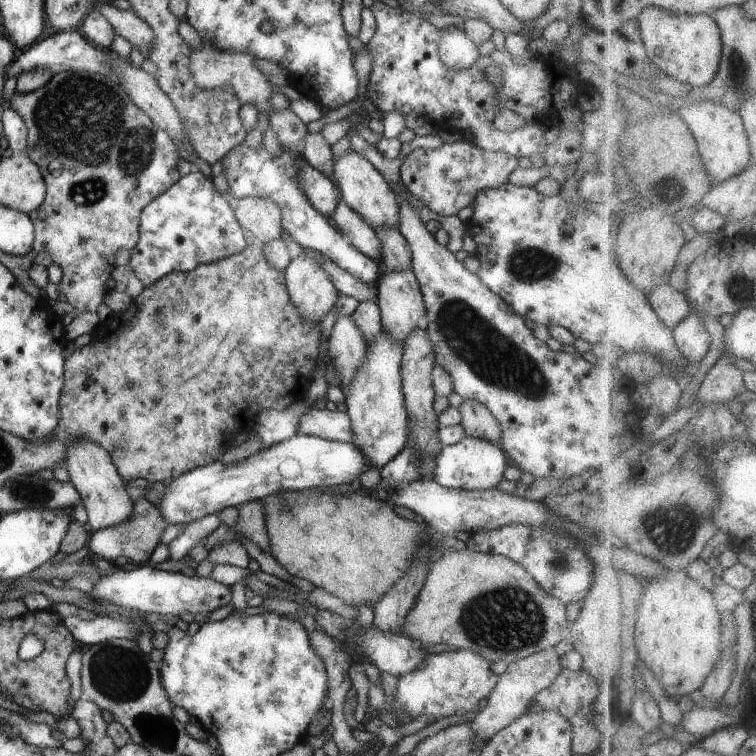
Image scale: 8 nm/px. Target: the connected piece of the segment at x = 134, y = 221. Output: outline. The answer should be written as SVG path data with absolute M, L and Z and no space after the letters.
M62 71L59 73L56 73L55 75L52 75L52 79L42 88L38 88L38 90L34 90L34 92L26 92L26 94L22 94L22 92L16 91L12 98L10 98L10 107L12 110L16 110L18 112L18 115L24 120L24 123L26 124L26 127L28 128L28 136L27 136L27 146L24 151L24 153L34 162L38 168L40 168L40 173L42 174L42 178L44 178L44 182L46 182L46 198L44 198L44 202L42 202L42 205L39 208L36 208L29 216L30 220L32 220L33 226L34 226L34 234L35 238L33 241L33 250L37 253L45 253L52 258L52 263L57 264L64 273L64 276L62 276L61 283L57 284L58 291L61 292L61 294L64 294L64 298L66 298L67 302L69 302L74 308L80 310L81 313L96 313L98 310L98 307L104 303L104 299L106 294L110 293L110 289L108 287L108 280L111 278L111 272L115 268L115 256L118 250L120 249L127 249L132 250L134 249L134 246L138 243L139 240L139 219L140 214L143 212L143 209L150 204L150 202L153 202L158 196L161 196L164 194L164 192L167 192L178 180L180 180L180 172L178 172L178 162L180 159L178 146L172 142L172 138L168 136L168 132L166 130L162 130L162 128L158 128L154 122L147 116L146 113L144 113L132 100L128 97L128 94L124 92L122 86L120 86L119 83L116 83L115 81L112 81L110 78L96 74L96 73L89 73L86 71Z

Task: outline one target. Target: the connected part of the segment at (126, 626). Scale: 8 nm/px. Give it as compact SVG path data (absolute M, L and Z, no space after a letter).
M99 614L93 620L68 616L68 618L62 619L62 622L82 648L88 648L109 639L130 638L132 632L140 630L132 622L122 622L122 620L114 620L114 618Z

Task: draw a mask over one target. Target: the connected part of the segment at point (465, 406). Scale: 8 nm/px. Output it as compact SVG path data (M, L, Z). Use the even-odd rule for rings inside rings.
M472 398L463 399L458 410L461 416L460 426L465 435L471 438L482 438L499 445L502 436L500 424L484 404Z

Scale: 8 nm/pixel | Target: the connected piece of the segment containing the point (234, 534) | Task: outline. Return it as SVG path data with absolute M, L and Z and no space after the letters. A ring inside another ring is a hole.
M250 501L237 506L239 516L234 528L220 523L220 526L206 539L206 550L210 552L214 546L224 542L239 542L245 538L270 554L269 538L264 522L262 502Z

